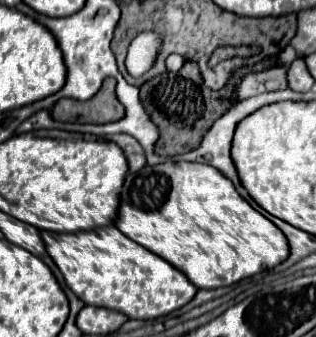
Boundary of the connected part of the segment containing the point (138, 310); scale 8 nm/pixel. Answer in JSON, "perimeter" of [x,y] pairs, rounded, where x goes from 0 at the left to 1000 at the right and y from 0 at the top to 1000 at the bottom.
{"perimeter":[[[364,668],[294,680],[294,685],[256,685],[256,691],[193,691],[193,697],[187,691],[161,691],[161,685],[136,685],[130,703],[142,715],[149,751],[161,757],[161,769],[174,774],[174,786],[199,810],[212,852],[269,905],[301,905],[301,911],[383,923],[408,947],[465,953],[465,947],[516,941],[528,929],[592,905],[623,875],[623,852],[566,798],[554,798],[541,780],[528,780],[503,757],[465,745],[440,721],[415,715],[408,703],[396,703]]]}

